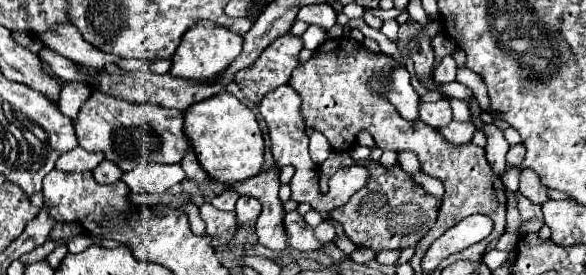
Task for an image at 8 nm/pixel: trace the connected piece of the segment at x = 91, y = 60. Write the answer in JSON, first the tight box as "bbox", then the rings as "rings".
{"bbox":[38,24,118,70],"rings":[[[66,24],[66,26],[54,26],[54,30],[50,30],[50,34],[38,34],[38,38],[42,40],[42,44],[46,48],[50,48],[52,52],[68,58],[68,60],[74,60],[74,62],[80,62],[84,66],[90,66],[90,68],[98,68],[102,70],[104,64],[108,62],[116,62],[118,58],[112,56],[112,54],[104,54],[100,52],[98,48],[90,46],[82,36],[80,32],[76,30],[76,26],[72,24]]]}

